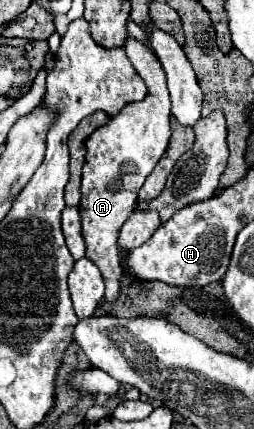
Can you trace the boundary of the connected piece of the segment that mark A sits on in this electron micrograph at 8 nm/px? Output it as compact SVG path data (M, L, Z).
M129 38L125 44L125 54L129 56L133 68L147 84L147 96L141 102L127 104L109 124L97 128L85 142L87 156L83 166L83 180L81 180L81 204L79 214L83 222L83 238L87 244L87 258L101 270L107 290L105 300L115 302L117 294L121 292L121 278L123 270L119 264L119 246L117 246L117 232L121 230L123 222L135 210L137 192L141 190L147 174L155 168L159 158L165 154L169 144L169 116L171 116L171 102L165 82L165 72L155 58L155 54L139 40Z

